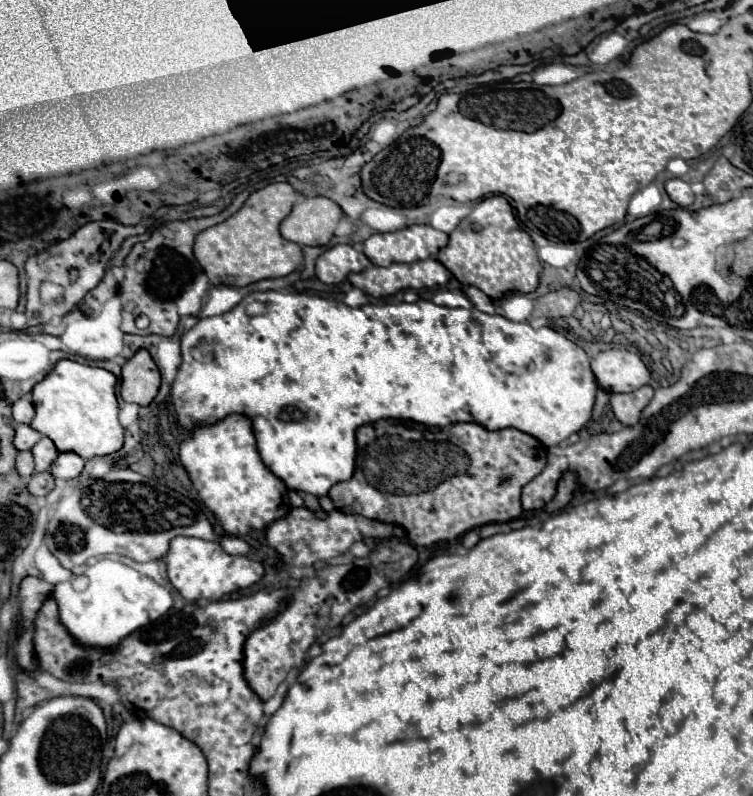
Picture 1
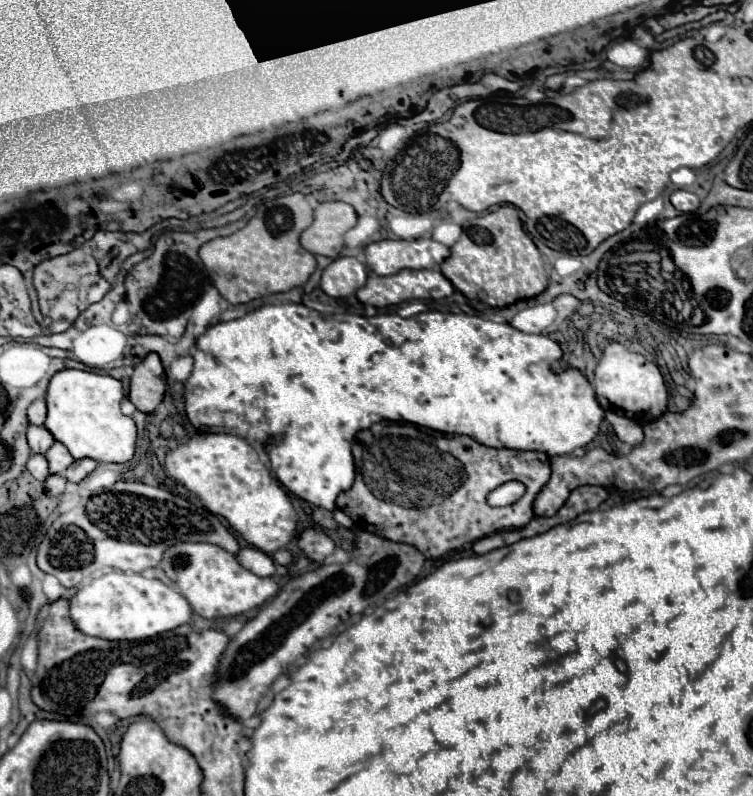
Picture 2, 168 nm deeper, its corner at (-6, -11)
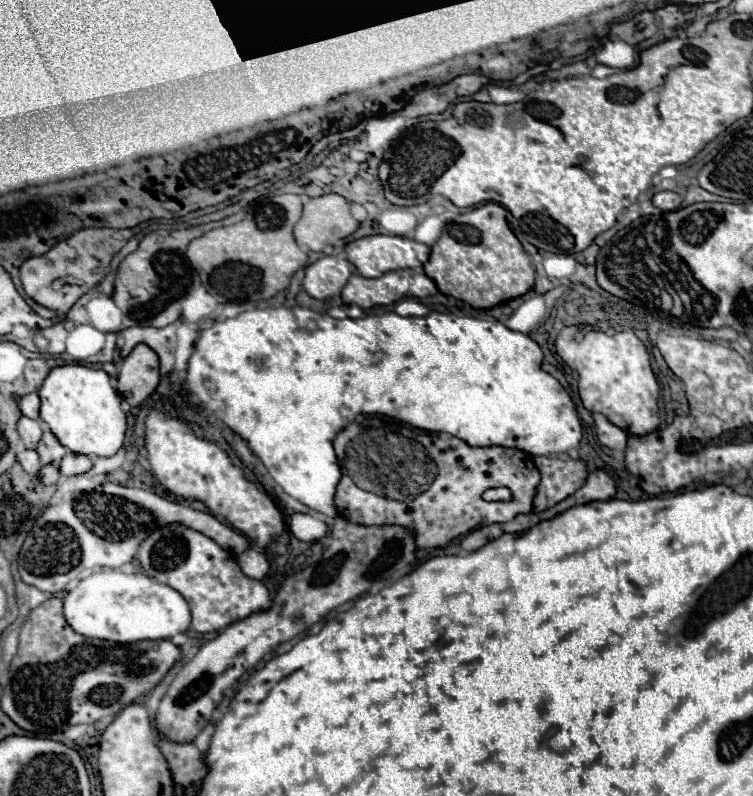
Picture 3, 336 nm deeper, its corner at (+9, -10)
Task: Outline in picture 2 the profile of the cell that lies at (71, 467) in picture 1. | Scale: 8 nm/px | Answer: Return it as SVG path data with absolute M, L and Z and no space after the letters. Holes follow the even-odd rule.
M81 458L81 460L75 460L67 472L65 472L65 478L69 482L81 482L89 472L93 472L97 468L97 462L91 460L91 458Z

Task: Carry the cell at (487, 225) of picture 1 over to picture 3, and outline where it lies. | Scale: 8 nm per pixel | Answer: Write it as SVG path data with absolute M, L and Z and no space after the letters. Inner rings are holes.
M484 203L468 213L456 215L436 245L432 245L424 271L444 295L462 299L476 309L488 309L516 299L534 287L534 267L522 243L510 231L506 211L498 203Z

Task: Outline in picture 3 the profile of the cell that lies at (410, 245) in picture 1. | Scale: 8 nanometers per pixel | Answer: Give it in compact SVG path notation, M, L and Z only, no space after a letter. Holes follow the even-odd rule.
M368 235L346 245L350 263L362 277L380 277L394 269L422 267L414 253L414 241L394 235Z

